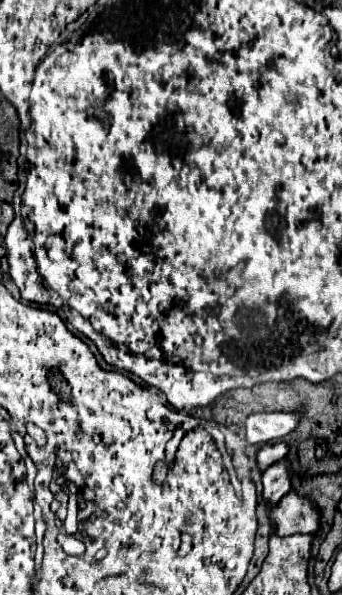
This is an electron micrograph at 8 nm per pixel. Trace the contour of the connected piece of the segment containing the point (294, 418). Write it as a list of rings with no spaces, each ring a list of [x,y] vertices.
[[[264,412],[250,414],[246,418],[246,442],[248,444],[268,444],[290,434],[298,424],[298,412]]]

